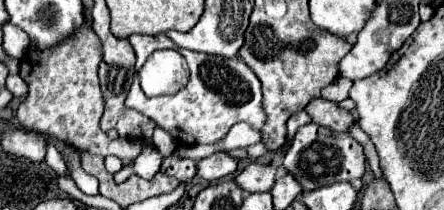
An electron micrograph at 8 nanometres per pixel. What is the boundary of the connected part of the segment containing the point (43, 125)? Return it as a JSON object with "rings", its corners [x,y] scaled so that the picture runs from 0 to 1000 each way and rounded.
{"rings":[[[196,95],[178,143],[119,229],[88,238],[65,219],[43,286],[43,362],[61,390],[61,457],[38,524],[38,581],[52,610],[101,629],[101,648],[137,676],[155,667],[173,714],[196,714],[218,743],[264,743],[277,781],[291,781],[313,743],[322,676],[304,657],[245,667],[245,648],[223,610],[236,505],[218,362],[227,276],[227,200]]]}

